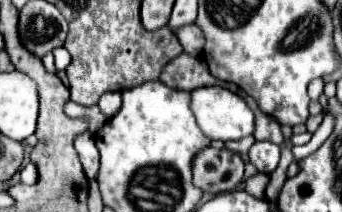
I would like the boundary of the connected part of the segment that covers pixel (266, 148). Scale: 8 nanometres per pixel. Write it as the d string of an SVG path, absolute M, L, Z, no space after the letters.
M268 140L256 142L250 148L250 162L258 168L258 172L264 172L264 174L274 172L280 162L280 146Z

